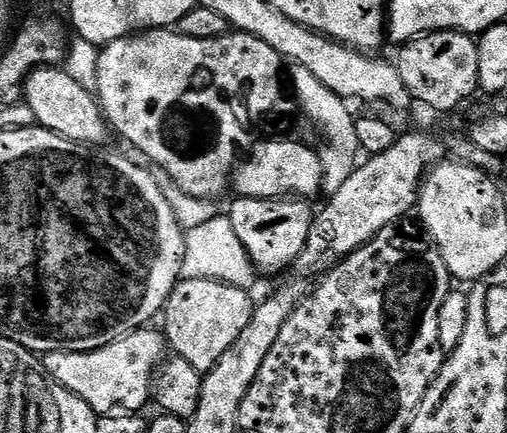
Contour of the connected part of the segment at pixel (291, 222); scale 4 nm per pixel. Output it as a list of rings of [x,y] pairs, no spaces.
[[[235,197],[228,210],[232,228],[240,236],[240,244],[248,252],[259,271],[274,274],[285,266],[293,267],[308,239],[310,225],[315,215],[310,212],[311,203],[306,200],[283,200],[281,198]]]

